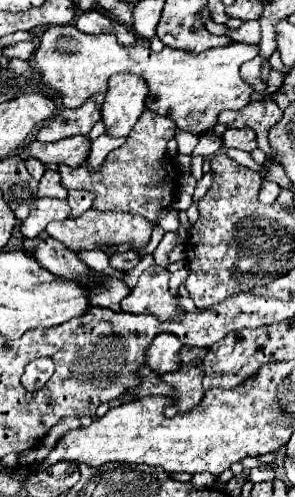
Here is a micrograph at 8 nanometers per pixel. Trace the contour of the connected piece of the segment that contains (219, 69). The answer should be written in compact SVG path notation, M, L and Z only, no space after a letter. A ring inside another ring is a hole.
M74 25L48 27L40 35L40 49L34 55L34 73L42 85L56 91L62 97L64 107L80 107L94 93L106 93L112 73L136 73L142 75L150 87L148 109L158 115L172 115L172 121L194 135L210 135L220 111L242 109L252 99L252 85L240 75L240 65L258 55L258 45L230 43L228 47L216 47L194 55L190 51L164 47L160 53L148 47L120 47L116 35L86 35ZM56 35L70 39L70 51L56 51ZM62 59L62 67L60 67ZM58 71L62 75L58 75Z

